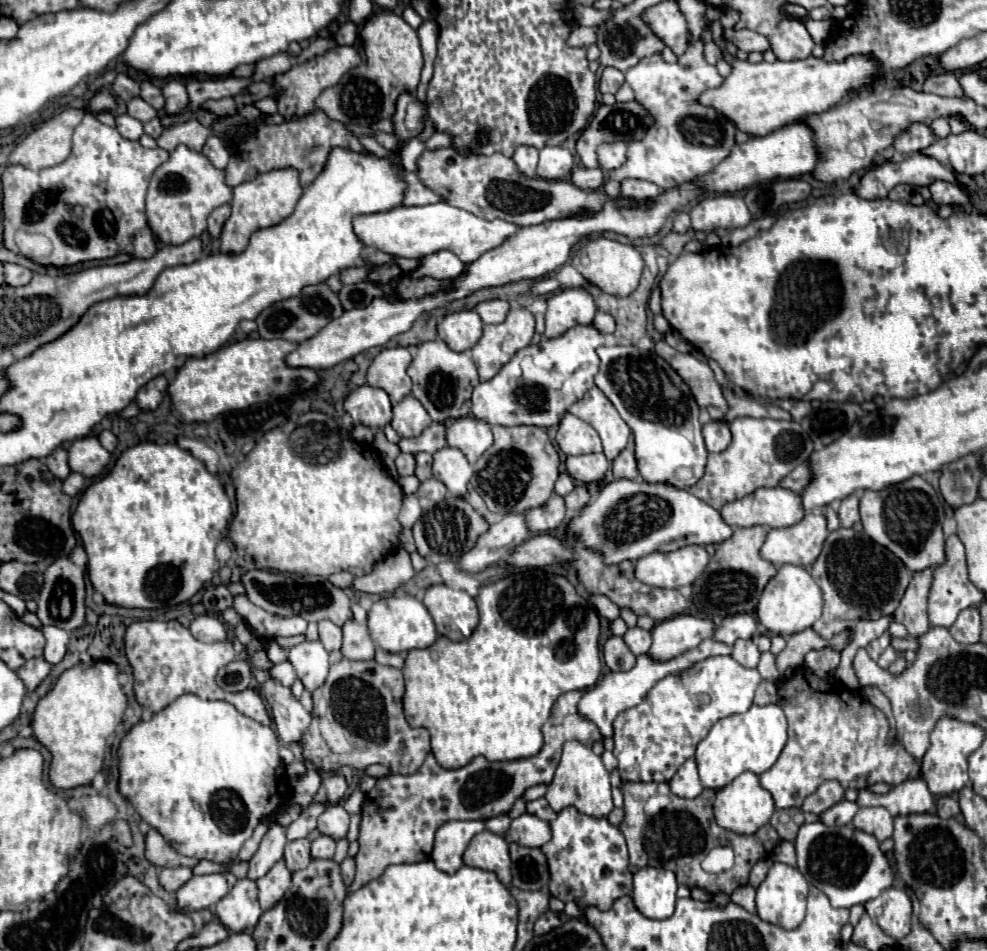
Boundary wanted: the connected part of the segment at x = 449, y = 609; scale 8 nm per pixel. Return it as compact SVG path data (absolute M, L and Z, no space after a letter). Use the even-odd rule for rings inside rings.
M432 584L428 590L426 590L426 596L424 596L424 606L428 608L432 620L436 622L436 632L440 636L446 636L454 642L458 640L466 640L472 630L478 626L478 608L476 608L476 600L466 594L464 590L454 590L446 584Z

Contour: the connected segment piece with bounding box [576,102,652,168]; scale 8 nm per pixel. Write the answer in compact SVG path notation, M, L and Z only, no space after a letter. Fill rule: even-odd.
M626 102L614 106L600 106L590 120L590 126L580 134L576 142L576 150L586 168L596 168L596 148L608 140L640 140L644 136L644 128L652 124L652 118L640 104Z

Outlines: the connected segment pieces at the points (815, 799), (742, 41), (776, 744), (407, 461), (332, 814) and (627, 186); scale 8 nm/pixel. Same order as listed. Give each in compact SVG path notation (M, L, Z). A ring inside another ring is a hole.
M828 780L824 782L812 796L808 796L802 804L804 812L814 812L814 814L822 814L824 810L828 810L830 806L838 804L844 798L846 788L838 782L838 780Z
M722 28L722 38L726 42L732 42L738 46L738 50L744 52L764 52L770 48L766 36L752 32L752 30L734 30L734 28Z
M752 704L744 714L732 714L714 724L696 748L696 764L704 788L720 790L742 772L762 774L774 766L786 744L786 716L778 704Z
M400 454L396 458L396 468L398 468L398 474L400 476L410 476L414 474L414 456L412 454Z
M340 804L328 806L318 818L318 832L334 840L340 840L348 832L348 818L348 812Z
M626 178L620 182L620 192L622 196L630 196L630 198L654 198L660 194L660 188L652 182Z

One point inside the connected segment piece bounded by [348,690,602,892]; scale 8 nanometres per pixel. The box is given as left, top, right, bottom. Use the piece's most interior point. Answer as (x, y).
(400, 814)

